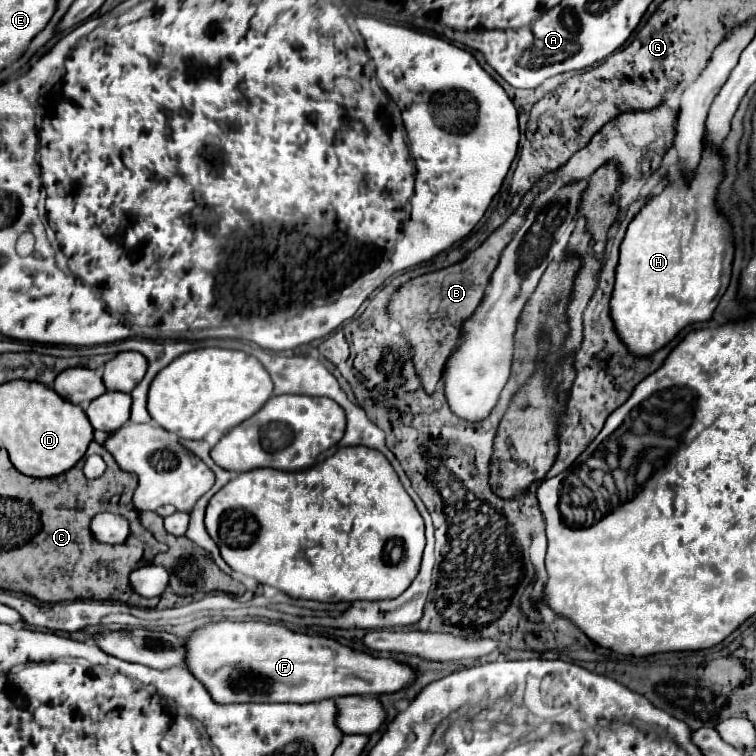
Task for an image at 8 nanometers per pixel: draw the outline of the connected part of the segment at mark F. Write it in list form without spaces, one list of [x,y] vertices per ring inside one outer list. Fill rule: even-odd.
[[[252,621],[210,623],[194,631],[194,635],[186,639],[186,647],[186,663],[190,673],[218,703],[312,703],[322,699],[336,699],[342,695],[384,695],[402,689],[414,679],[414,671],[408,665],[396,663],[392,659],[380,659],[352,651],[326,637],[308,637],[292,633],[286,627]]]

